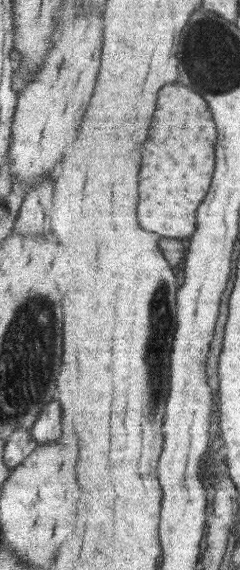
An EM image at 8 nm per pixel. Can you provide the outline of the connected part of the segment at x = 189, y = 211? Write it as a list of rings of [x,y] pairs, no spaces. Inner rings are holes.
[[[181,80],[177,84],[165,86],[161,90],[157,120],[153,132],[145,144],[145,168],[143,168],[143,202],[141,202],[141,222],[147,230],[159,232],[163,237],[192,238],[199,231],[199,210],[213,189],[213,180],[217,172],[217,150],[220,139],[220,128],[215,119],[206,95],[185,86]]]

